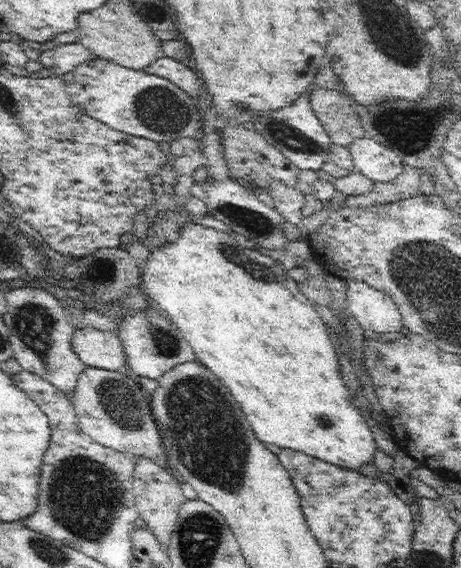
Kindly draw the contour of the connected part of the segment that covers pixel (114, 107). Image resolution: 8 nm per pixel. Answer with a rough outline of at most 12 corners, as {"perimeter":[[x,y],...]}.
{"perimeter":[[97,58],[62,78],[117,131],[200,134],[196,100],[161,76]]}

